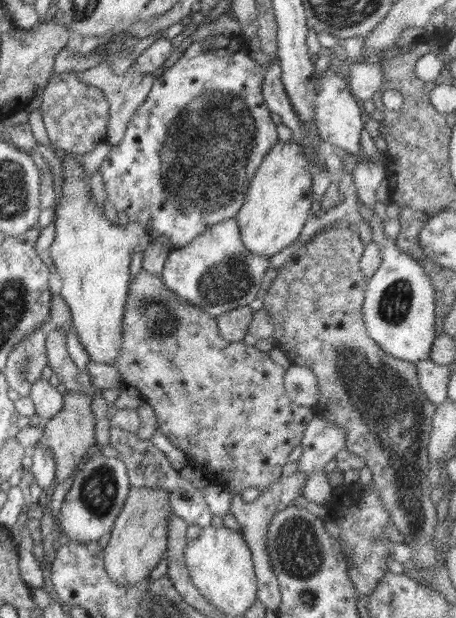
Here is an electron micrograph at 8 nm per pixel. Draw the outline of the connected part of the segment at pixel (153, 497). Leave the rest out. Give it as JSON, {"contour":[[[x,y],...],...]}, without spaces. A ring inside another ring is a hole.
{"contour":[[[131,487],[127,500],[119,517],[113,525],[108,544],[104,549],[104,567],[110,579],[118,585],[126,587],[135,586],[140,580],[147,579],[150,572],[157,566],[163,556],[166,555],[168,542],[168,519],[171,515],[169,494],[163,488]]]}

